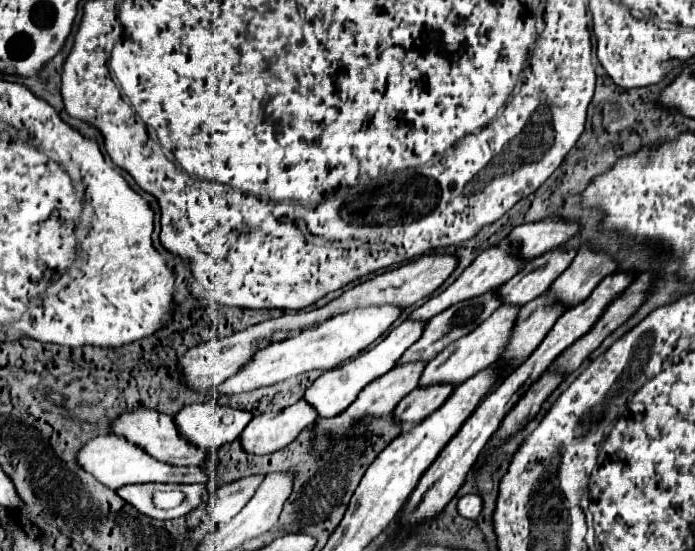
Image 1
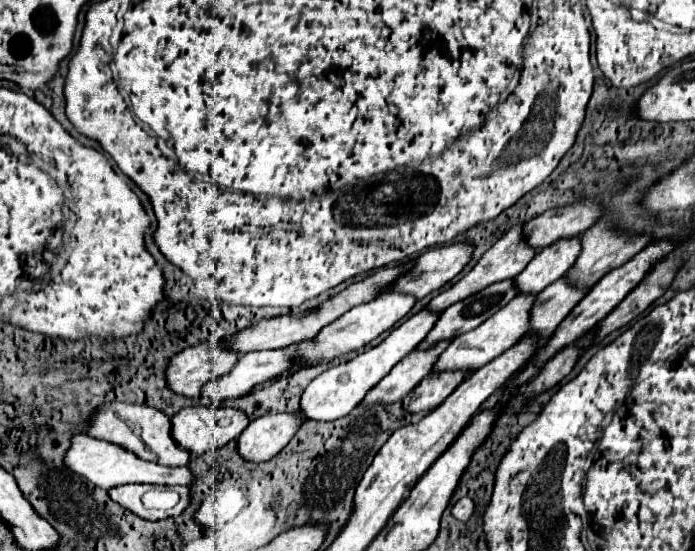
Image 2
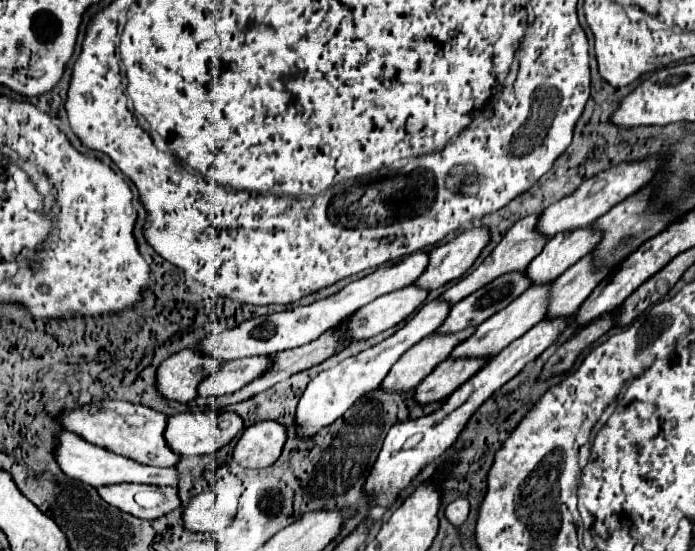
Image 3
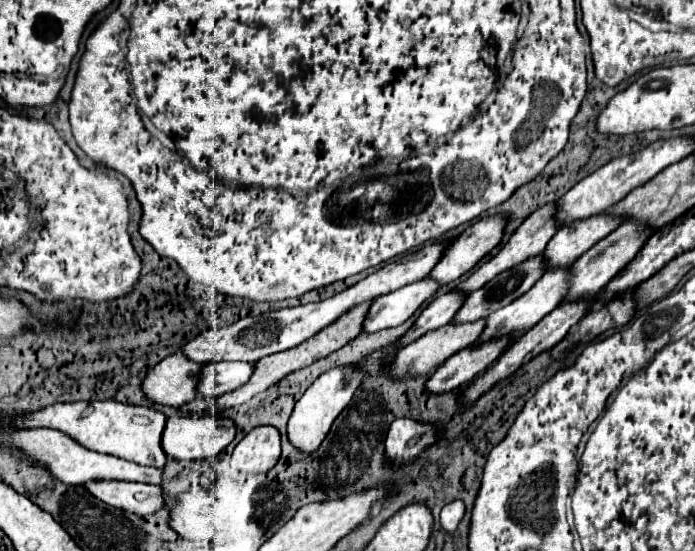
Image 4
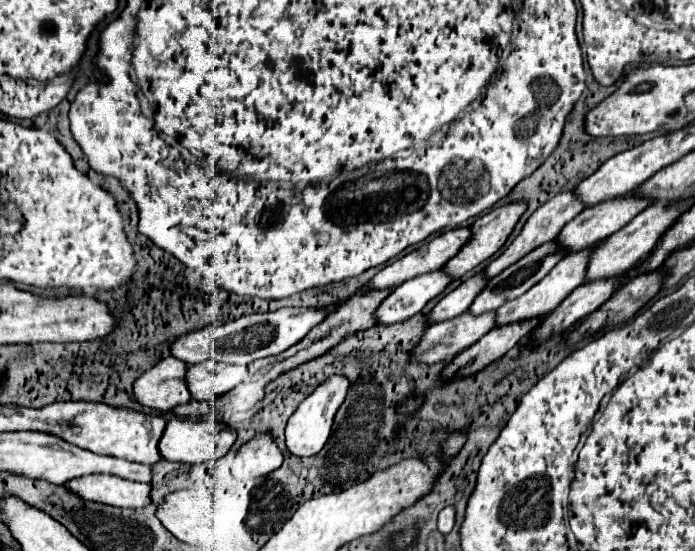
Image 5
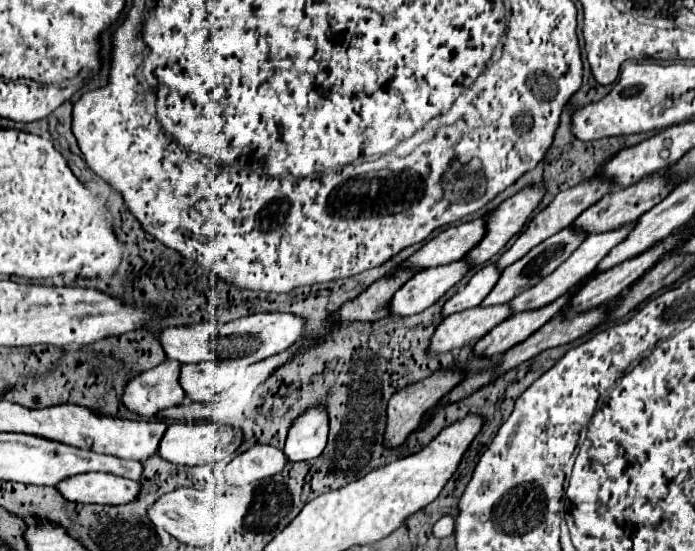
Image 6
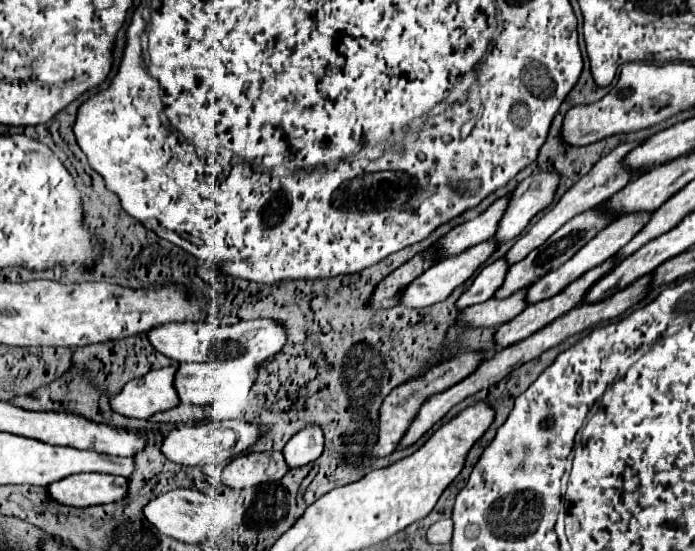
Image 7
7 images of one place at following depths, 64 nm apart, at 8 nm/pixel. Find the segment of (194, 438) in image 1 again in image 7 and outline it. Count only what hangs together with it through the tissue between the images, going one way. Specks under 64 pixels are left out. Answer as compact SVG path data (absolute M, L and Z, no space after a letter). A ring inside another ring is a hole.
M236 420L200 422L200 424L192 424L192 426L180 424L168 432L160 450L170 462L184 464L184 466L204 466L204 464L218 464L218 462L238 456L240 452L250 448L256 442L256 438L258 438L256 426L246 424L246 422L236 422Z

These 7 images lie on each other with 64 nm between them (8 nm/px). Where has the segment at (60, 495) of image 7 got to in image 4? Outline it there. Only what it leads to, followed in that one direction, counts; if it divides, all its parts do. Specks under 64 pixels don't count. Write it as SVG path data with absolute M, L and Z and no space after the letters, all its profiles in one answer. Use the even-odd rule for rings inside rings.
M92 482L86 486L98 500L120 508L124 512L132 512L138 516L148 516L164 508L166 498L160 486L138 484L138 482Z

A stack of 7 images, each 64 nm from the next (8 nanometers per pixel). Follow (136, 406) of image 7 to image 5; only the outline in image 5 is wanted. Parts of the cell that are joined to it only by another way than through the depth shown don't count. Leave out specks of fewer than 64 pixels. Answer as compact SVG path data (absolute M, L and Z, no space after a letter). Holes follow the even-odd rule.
M174 356L162 358L136 380L136 400L158 412L172 410L174 406L188 402L190 390L186 384L186 372L186 362Z

